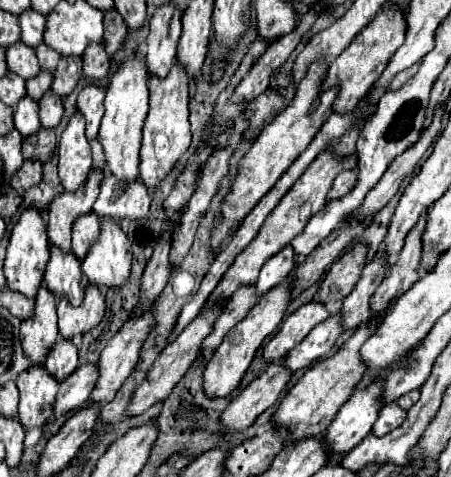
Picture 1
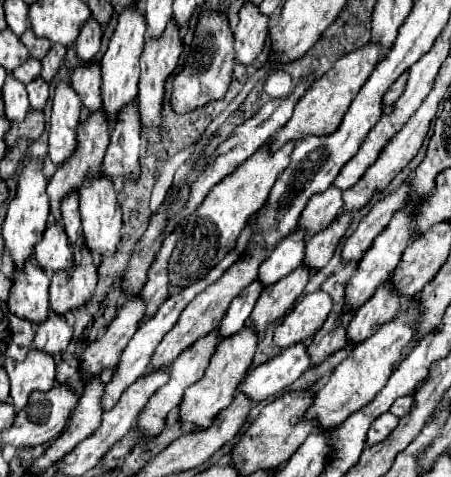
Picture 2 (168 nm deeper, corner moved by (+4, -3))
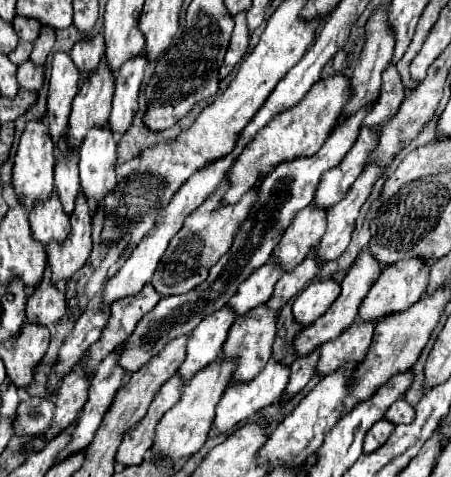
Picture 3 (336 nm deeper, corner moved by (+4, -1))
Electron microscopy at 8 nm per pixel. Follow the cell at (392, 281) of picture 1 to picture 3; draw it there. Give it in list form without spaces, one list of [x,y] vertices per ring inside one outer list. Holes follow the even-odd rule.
[[[357,321],[349,329],[345,329],[337,339],[321,345],[321,359],[317,363],[317,371],[321,375],[327,375],[339,369],[343,361],[363,361],[373,339],[373,329],[375,321]]]

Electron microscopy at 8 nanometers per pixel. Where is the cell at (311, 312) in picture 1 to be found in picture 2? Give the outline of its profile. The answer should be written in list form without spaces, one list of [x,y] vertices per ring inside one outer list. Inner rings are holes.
[[[313,291],[305,295],[283,319],[283,323],[275,331],[275,345],[285,349],[299,341],[311,339],[325,323],[331,313],[333,301],[325,291]]]

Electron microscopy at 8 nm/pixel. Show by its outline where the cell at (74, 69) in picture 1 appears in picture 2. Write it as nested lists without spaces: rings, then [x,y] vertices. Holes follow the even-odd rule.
[[[51,45],[51,49],[47,51],[47,55],[45,55],[45,59],[41,59],[41,77],[49,83],[53,77],[55,77],[55,73],[59,71],[59,67],[63,65],[63,59],[65,59],[65,51],[67,51],[67,47],[65,45]]]

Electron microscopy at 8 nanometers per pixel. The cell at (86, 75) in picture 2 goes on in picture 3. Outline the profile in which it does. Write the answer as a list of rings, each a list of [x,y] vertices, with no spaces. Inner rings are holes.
[[[91,37],[91,39],[83,39],[79,41],[73,51],[71,51],[71,61],[75,63],[75,67],[79,69],[79,73],[89,75],[93,73],[93,69],[97,69],[97,65],[101,63],[105,53],[105,43],[103,37]]]

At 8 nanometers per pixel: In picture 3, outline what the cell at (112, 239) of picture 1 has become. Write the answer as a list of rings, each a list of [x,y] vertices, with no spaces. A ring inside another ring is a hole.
[[[107,127],[93,129],[87,133],[79,147],[79,173],[81,173],[81,195],[85,195],[95,211],[101,207],[105,195],[117,187],[115,175],[115,137]]]

